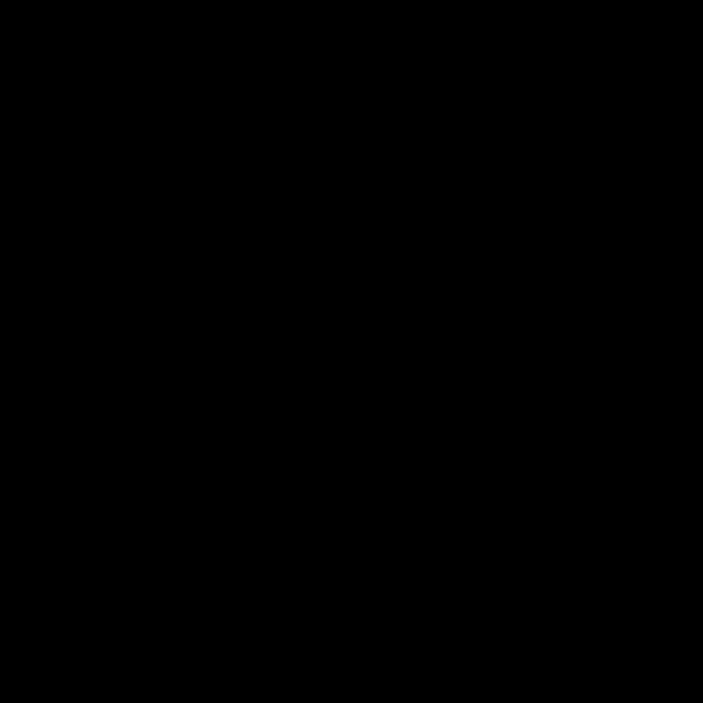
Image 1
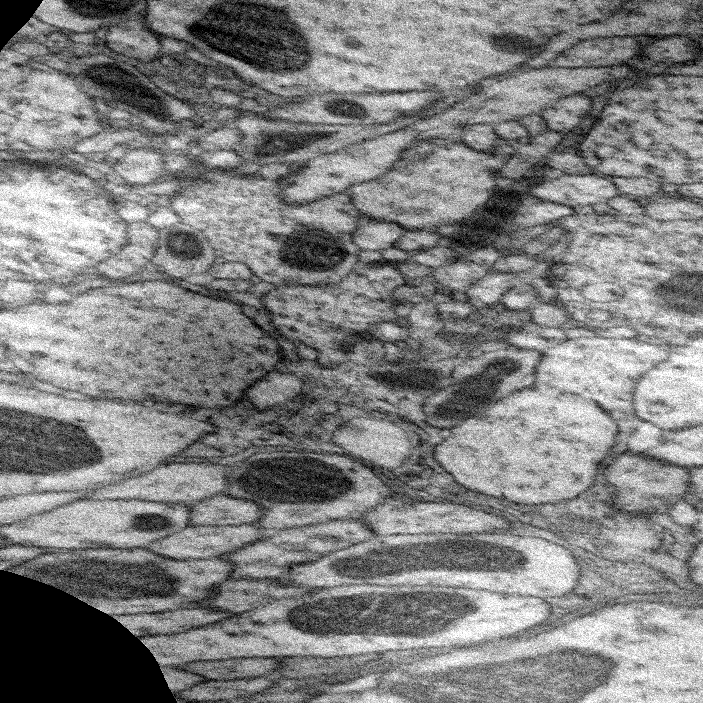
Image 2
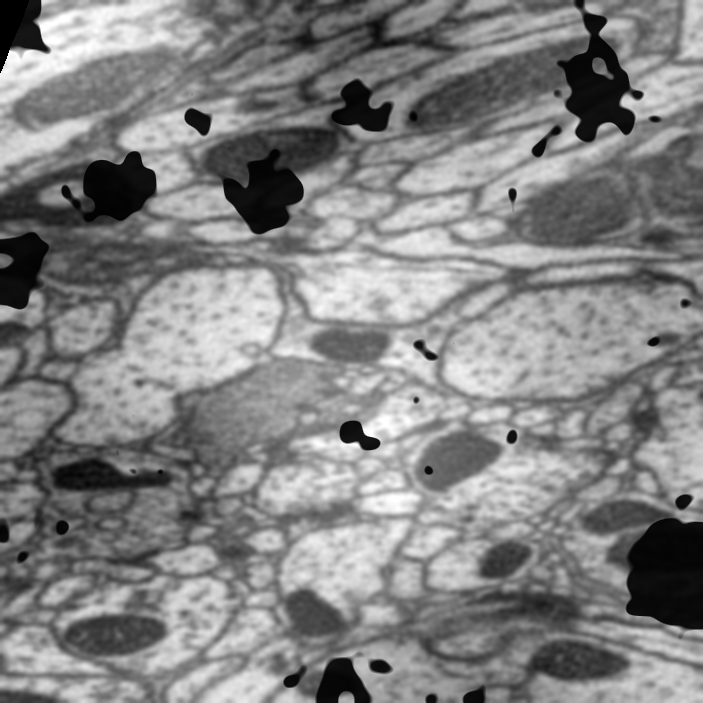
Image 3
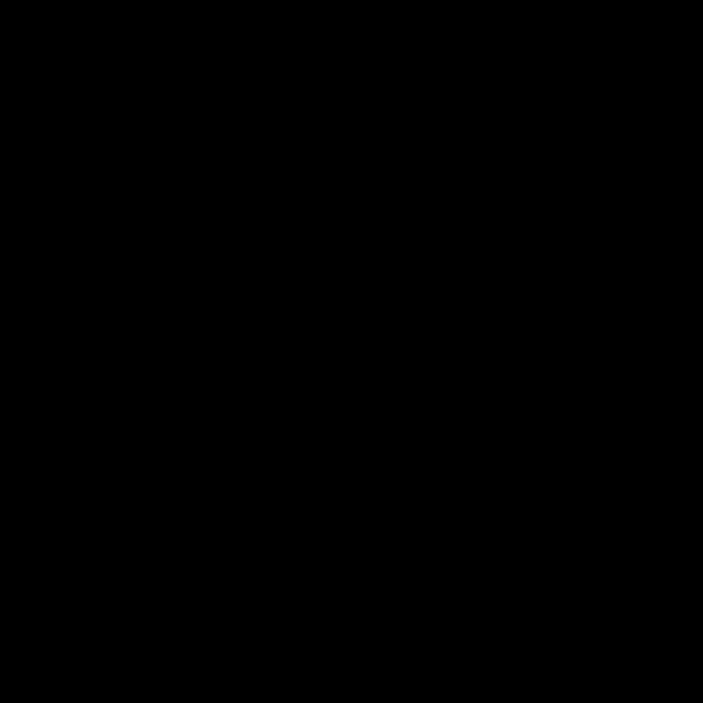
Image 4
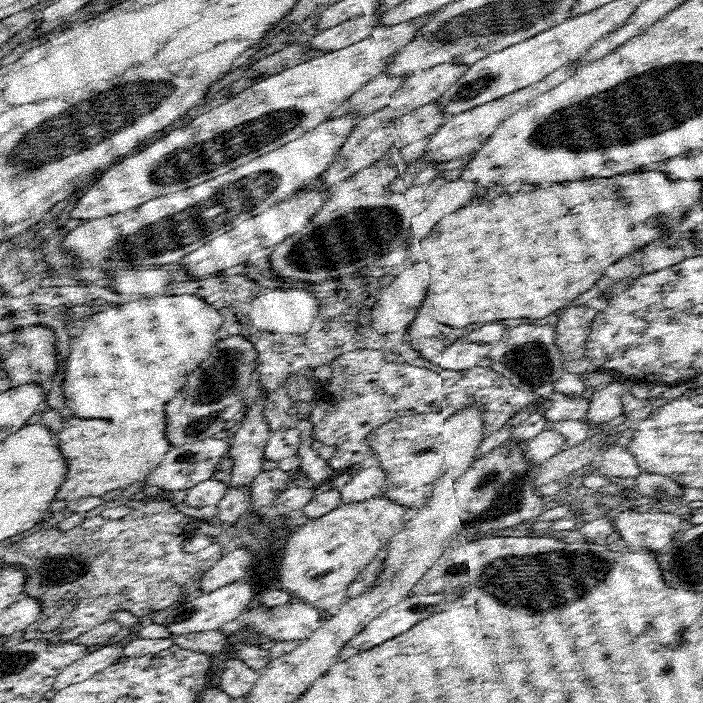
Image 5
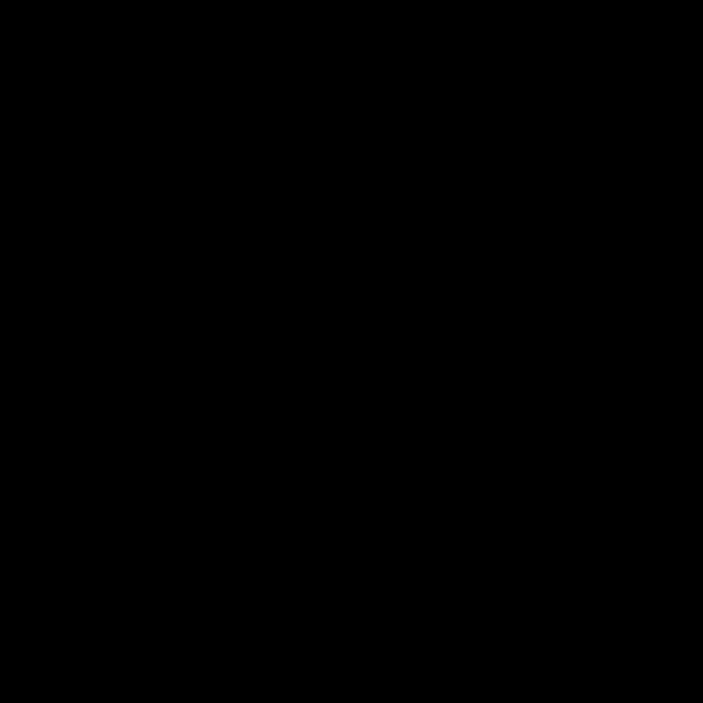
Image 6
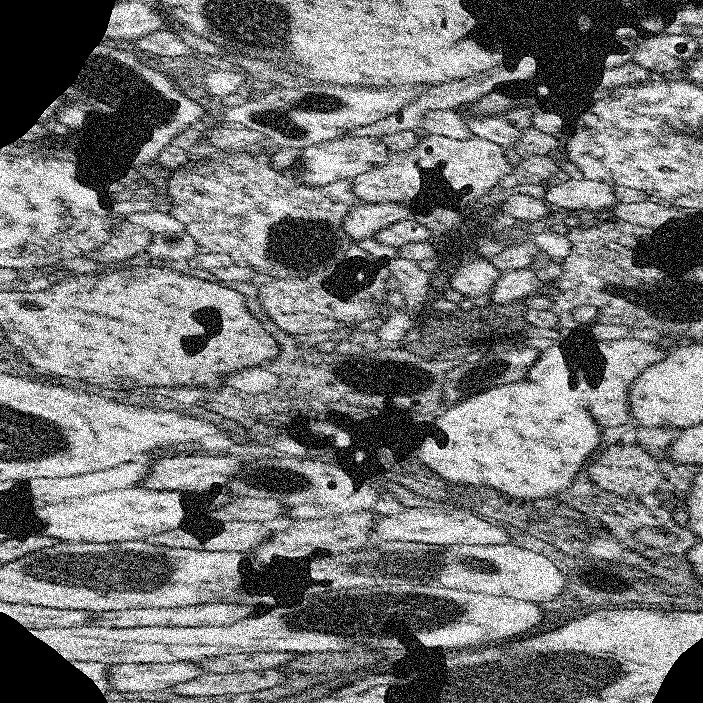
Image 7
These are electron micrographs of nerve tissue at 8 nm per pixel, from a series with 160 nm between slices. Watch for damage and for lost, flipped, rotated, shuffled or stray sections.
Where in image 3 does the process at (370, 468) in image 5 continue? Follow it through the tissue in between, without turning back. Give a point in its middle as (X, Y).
(407, 503)

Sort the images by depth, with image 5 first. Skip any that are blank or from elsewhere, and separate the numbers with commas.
5, 2, 7, 3

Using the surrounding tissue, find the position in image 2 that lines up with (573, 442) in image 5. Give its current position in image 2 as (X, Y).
(188, 159)

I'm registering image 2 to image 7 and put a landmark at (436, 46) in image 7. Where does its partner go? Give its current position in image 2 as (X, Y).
(427, 43)

